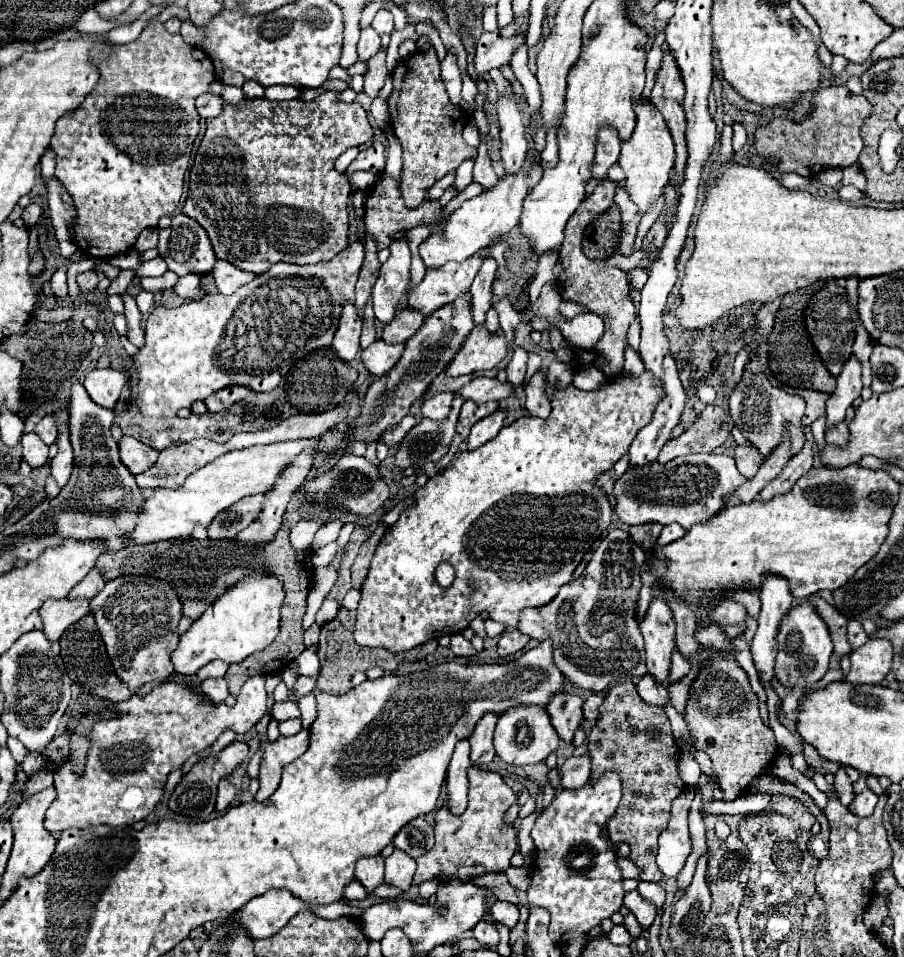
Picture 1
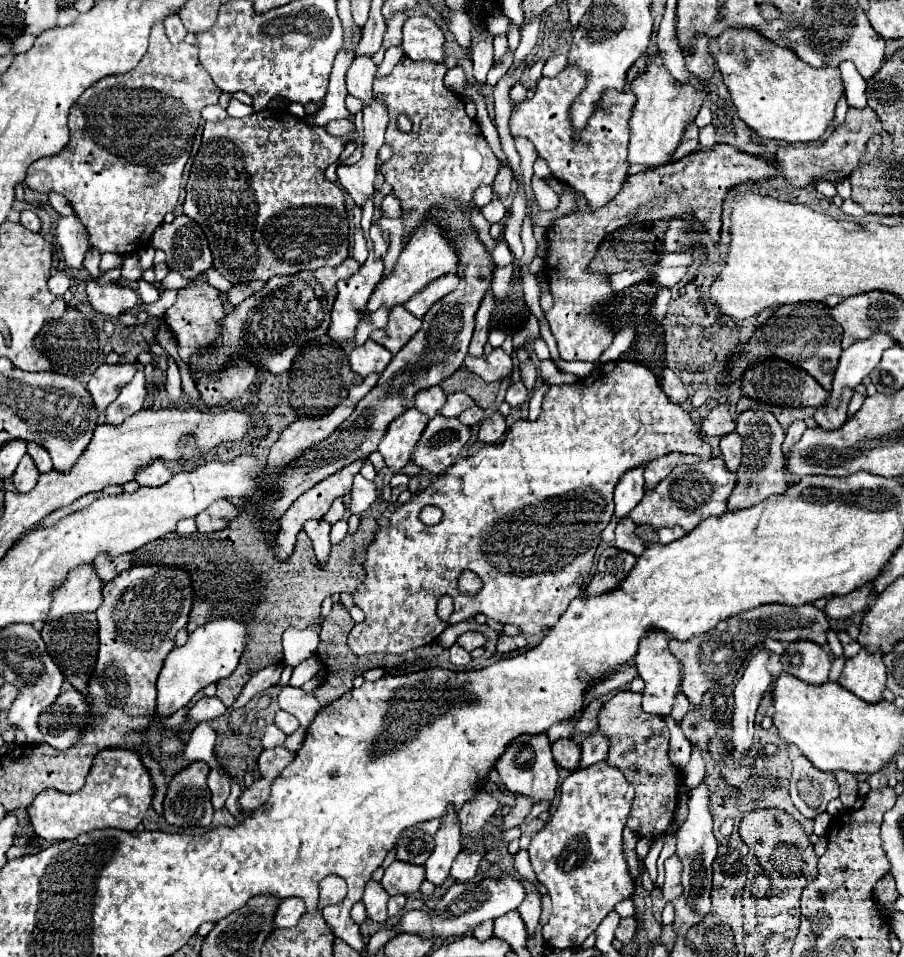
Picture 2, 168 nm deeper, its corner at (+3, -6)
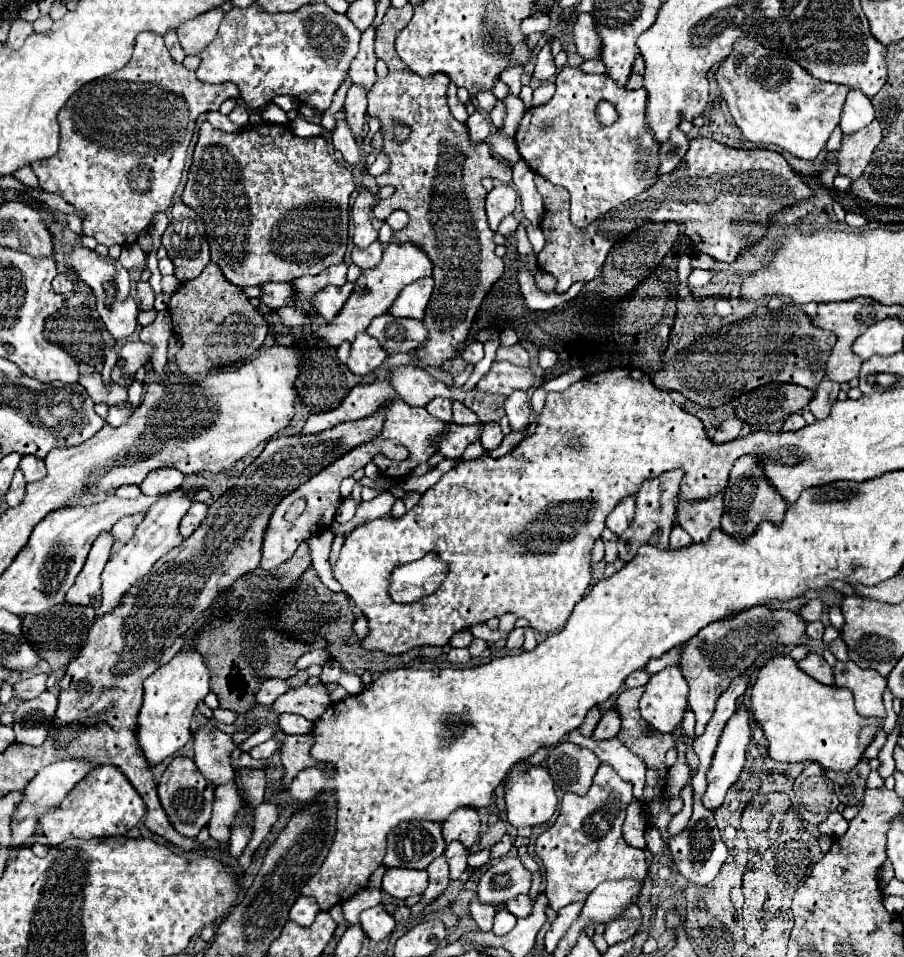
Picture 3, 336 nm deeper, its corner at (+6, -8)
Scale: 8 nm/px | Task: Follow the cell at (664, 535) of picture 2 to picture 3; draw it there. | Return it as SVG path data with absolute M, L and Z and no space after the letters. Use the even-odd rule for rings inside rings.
M675 526L673 532L671 532L671 550L679 550L679 548L687 548L693 544L693 538L681 528L681 526Z

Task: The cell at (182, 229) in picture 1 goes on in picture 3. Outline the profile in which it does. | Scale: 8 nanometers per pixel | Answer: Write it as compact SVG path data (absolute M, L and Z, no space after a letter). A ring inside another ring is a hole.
M183 202L173 204L173 218L163 234L167 256L173 258L175 276L181 282L197 278L209 264L209 242L201 216Z

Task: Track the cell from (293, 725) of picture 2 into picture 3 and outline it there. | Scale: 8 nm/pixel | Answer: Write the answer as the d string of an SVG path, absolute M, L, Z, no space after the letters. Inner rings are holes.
M281 714L277 720L277 726L285 734L309 734L313 730L313 722L297 714Z

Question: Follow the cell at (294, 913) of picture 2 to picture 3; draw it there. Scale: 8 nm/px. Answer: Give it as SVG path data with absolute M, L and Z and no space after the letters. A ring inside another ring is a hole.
M299 896L289 912L289 918L299 926L309 926L319 912L321 910L317 908L317 902L311 896Z

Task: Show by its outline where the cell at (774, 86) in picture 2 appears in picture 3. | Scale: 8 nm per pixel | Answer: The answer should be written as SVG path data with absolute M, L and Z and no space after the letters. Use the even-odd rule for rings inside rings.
M739 40L729 58L723 60L721 68L717 70L717 82L735 124L741 128L747 140L755 144L775 144L803 160L815 160L817 154L825 148L831 132L839 124L839 114L845 104L845 96L849 92L849 88L843 84L831 84L813 78L797 62L783 58L779 50L767 50L757 42L743 42L743 40Z

